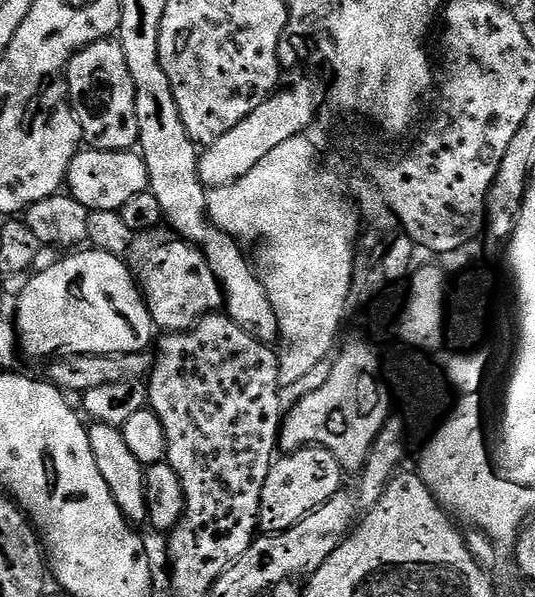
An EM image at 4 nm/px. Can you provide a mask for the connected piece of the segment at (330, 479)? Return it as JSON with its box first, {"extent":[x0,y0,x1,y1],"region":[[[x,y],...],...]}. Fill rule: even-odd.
{"extent":[259,445,344,532],"region":[[[308,445],[290,453],[292,455],[280,454],[271,464],[269,477],[265,477],[265,489],[261,489],[259,506],[260,532],[284,531],[297,525],[297,521],[325,505],[325,501],[332,499],[344,486],[344,469],[329,449]]]}

